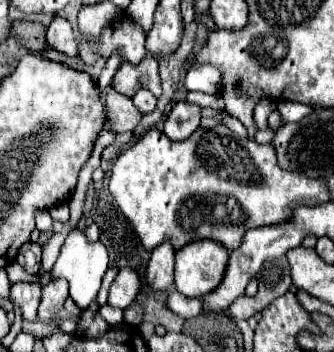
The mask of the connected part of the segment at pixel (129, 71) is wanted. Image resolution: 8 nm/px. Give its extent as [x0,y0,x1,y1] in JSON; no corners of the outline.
[112,53,162,97]

